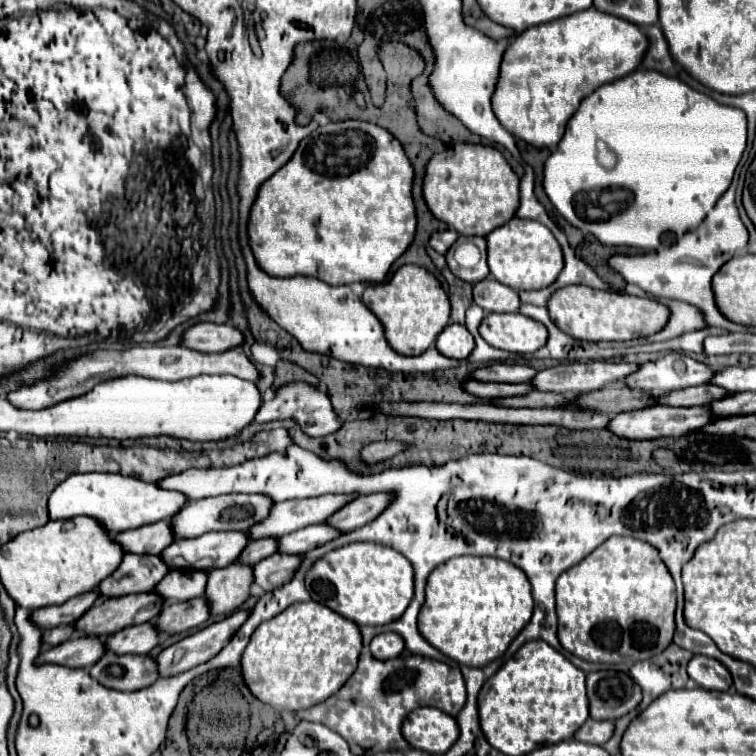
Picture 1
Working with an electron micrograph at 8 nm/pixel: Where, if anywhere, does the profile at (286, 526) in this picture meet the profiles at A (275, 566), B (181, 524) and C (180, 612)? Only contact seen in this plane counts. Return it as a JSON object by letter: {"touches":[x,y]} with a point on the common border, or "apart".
{"A":"apart","B":{"touches":[262,520]},"C":"apart"}

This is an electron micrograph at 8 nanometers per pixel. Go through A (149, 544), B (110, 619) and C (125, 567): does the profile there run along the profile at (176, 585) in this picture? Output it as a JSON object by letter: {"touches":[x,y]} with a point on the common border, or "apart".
{"A":"apart","B":{"touches":[158,595]},"C":{"touches":[160,580]}}

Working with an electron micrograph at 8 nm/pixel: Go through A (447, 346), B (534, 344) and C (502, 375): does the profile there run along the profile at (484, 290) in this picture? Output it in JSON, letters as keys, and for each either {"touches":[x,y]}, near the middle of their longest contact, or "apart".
{"A":"apart","B":{"touches":[502,312]},"C":"apart"}

